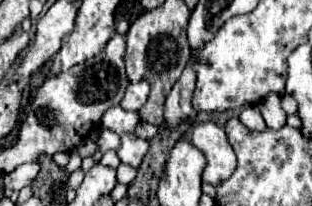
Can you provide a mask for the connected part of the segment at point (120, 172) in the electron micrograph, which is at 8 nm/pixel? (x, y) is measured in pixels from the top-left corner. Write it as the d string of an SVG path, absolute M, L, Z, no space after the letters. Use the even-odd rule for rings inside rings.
M121 163L121 165L117 167L117 181L119 181L119 183L129 185L129 183L135 179L135 175L137 175L137 169L133 169L131 165Z

